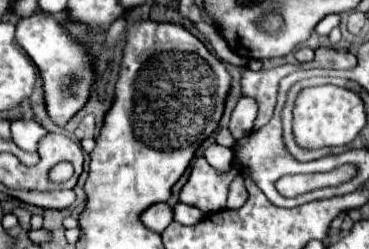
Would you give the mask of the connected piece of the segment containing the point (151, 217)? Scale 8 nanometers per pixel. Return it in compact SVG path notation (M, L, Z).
M154 203L142 213L142 223L156 233L162 233L172 221L172 207L168 203Z

